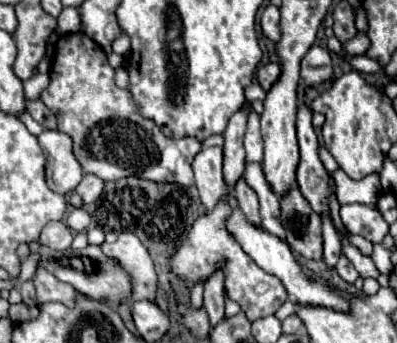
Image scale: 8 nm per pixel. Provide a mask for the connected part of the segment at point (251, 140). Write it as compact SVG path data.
M249 102L243 108L249 110L247 132L245 132L247 162L263 162L263 138L261 138L261 132L259 132L259 114L251 108Z

